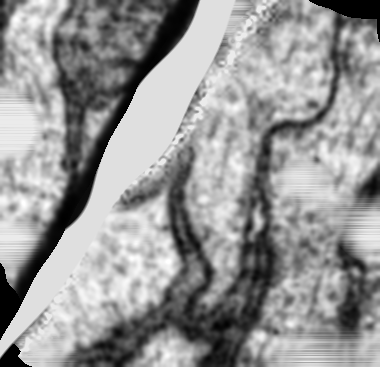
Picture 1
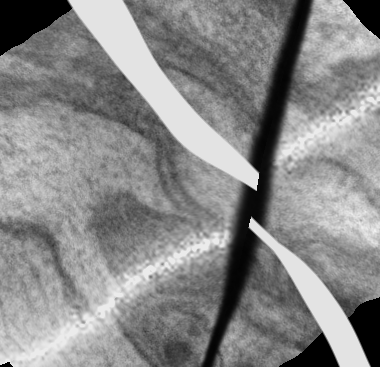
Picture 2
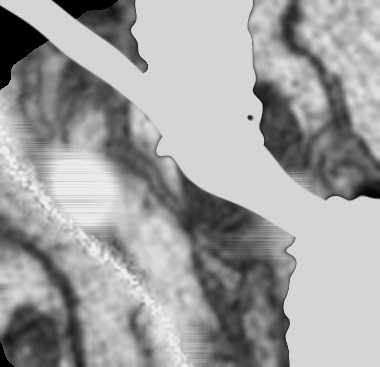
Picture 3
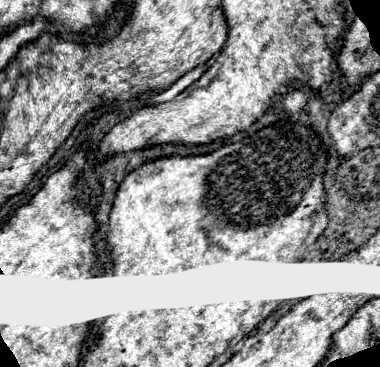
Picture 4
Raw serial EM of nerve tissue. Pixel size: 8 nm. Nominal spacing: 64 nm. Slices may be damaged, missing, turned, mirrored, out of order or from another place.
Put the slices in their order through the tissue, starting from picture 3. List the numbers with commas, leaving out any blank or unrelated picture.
3, 2, 1, 4

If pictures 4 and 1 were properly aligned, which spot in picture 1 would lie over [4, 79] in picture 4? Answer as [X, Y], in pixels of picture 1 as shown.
[338, 324]

